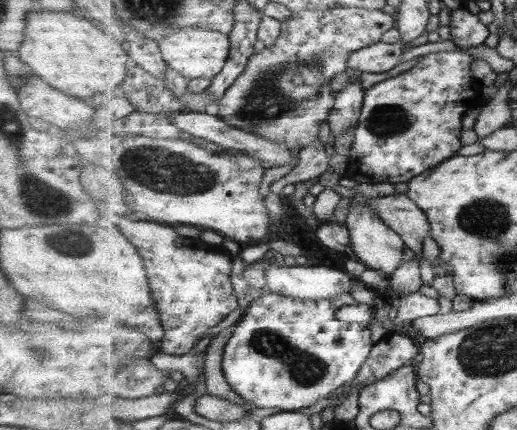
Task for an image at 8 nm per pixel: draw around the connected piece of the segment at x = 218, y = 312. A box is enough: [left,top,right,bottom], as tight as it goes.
[100,214,239,356]

